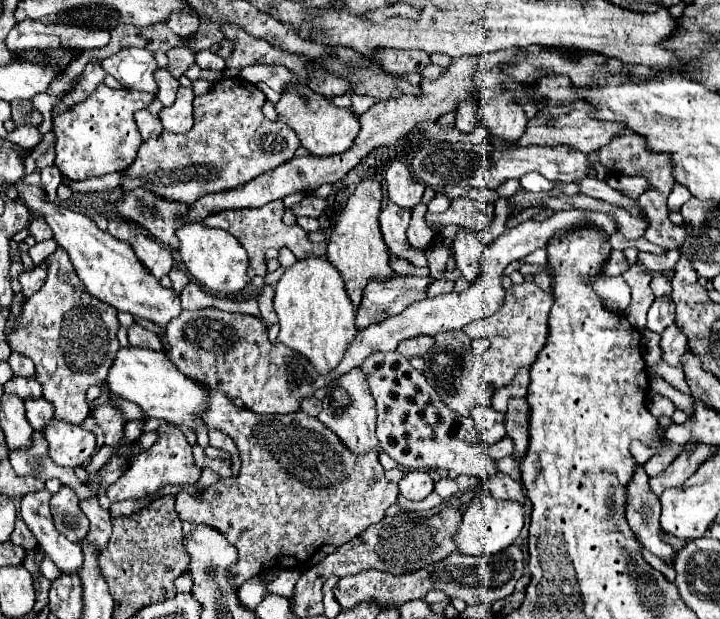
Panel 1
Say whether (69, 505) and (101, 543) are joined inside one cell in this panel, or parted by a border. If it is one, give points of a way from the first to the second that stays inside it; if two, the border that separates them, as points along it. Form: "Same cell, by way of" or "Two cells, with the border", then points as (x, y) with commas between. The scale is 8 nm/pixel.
Two cells, with the border (80, 500), (81, 511), (85, 513), (90, 523), (89, 532), (87, 533), (87, 536), (84, 538), (84, 541)

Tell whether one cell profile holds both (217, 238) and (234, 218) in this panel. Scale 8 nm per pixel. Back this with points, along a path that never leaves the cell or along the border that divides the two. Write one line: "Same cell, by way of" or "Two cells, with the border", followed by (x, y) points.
Two cells, with the border (200, 222), (205, 227), (224, 229), (227, 233), (236, 236), (237, 241), (247, 251), (250, 271)

